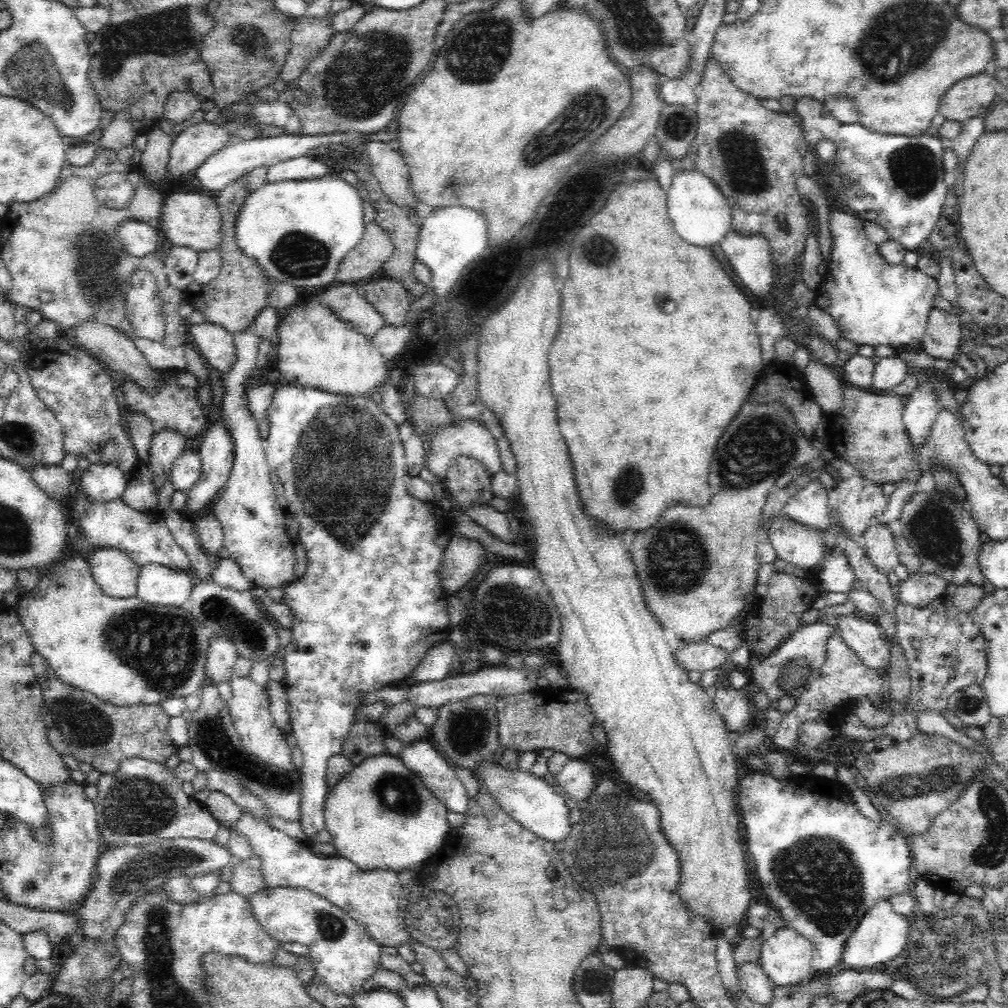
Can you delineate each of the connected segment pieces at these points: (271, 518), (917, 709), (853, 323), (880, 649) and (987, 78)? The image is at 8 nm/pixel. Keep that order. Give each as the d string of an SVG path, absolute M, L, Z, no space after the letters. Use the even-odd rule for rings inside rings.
M250 325L234 332L233 341L238 358L223 380L224 401L220 419L233 436L235 458L228 480L211 508L223 526L223 546L240 565L250 586L266 590L284 589L299 579L294 573L296 541L287 533L286 508L278 504L274 487L270 483L271 472L265 460L266 441L260 438L256 421L246 407L248 374L257 368L256 355L261 338Z
M948 599L932 601L925 609L899 602L895 608L895 617L899 644L904 649L910 672L912 713L918 716L924 712L936 712L947 720L942 713L947 710L950 696L966 689L966 686L982 685L986 677L988 669L986 641L982 633L978 632L978 625L974 625L968 613L958 610Z
M834 210L829 217L832 254L828 258L826 274L820 286L814 291L814 303L836 320L841 336L853 343L874 348L889 344L897 350L912 348L912 346L920 347L920 340L924 336L930 312L934 307L934 296L938 293L937 280L918 270L917 267L890 266L880 256L879 248L868 240L864 230L864 221L850 212Z
M834 614L834 617L839 635L860 661L870 669L886 672L890 666L891 651L877 623L854 614Z
M978 73L953 84L942 97L937 114L962 124L968 118L984 114L997 92L999 86L994 75Z

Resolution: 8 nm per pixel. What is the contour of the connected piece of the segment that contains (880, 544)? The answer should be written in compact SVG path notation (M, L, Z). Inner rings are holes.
M885 522L868 527L862 536L867 544L867 558L880 572L894 573L894 569L900 564L896 537L890 525Z

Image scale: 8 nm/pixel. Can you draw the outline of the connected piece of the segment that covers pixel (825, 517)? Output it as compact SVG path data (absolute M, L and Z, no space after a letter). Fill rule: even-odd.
M819 478L810 482L788 499L783 508L785 517L795 520L804 526L819 531L831 530L829 494Z

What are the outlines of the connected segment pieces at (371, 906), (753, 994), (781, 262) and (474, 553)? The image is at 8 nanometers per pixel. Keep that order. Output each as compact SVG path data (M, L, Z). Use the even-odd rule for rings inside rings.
M248 813L232 826L248 837L253 854L260 858L262 871L262 892L269 893L276 887L306 889L328 900L352 917L381 946L396 947L414 941L403 913L403 885L397 872L390 870L360 870L347 858L322 857L314 854L310 844L300 843L288 834L272 827Z
M743 964L737 968L742 992L758 1005L769 1005L773 1001L775 985L760 965Z
M710 58L705 66L695 113L697 114L697 142L698 154L695 168L702 171L726 196L731 207L731 230L740 235L762 234L768 239L774 269L786 268L790 264L799 262L804 251L808 231L807 211L802 206L803 199L797 194L798 178L804 175L804 154L809 151L802 136L802 129L792 113L778 113L770 111L760 105L759 98L753 94L740 90L722 70L717 59Z
M452 535L436 570L444 593L456 595L466 582L480 574L486 556L489 556L489 564L495 563L494 555L486 553L478 541Z

